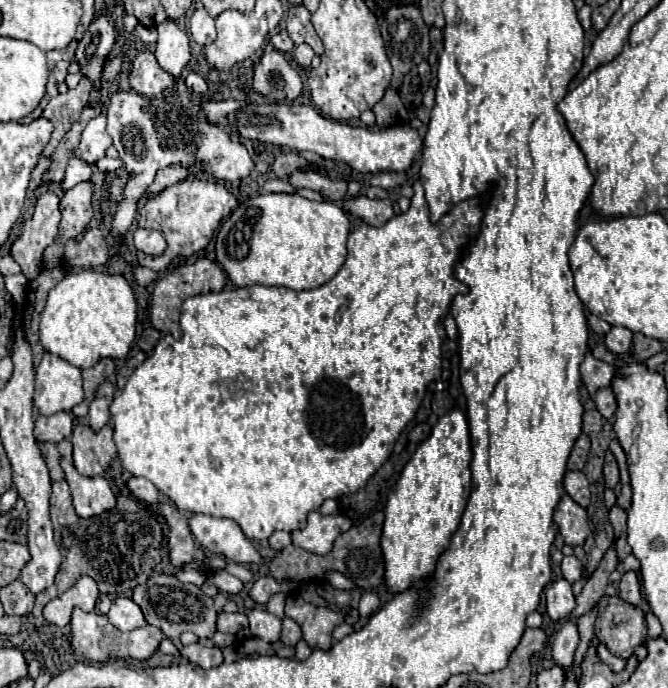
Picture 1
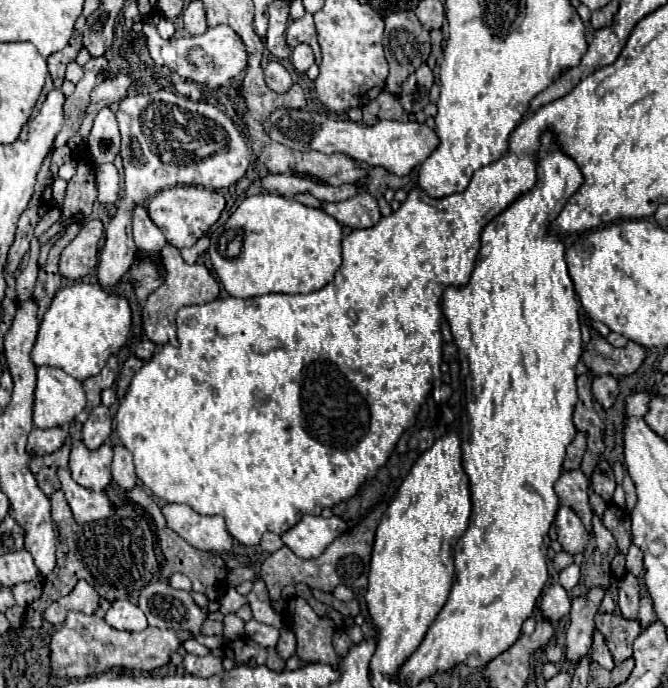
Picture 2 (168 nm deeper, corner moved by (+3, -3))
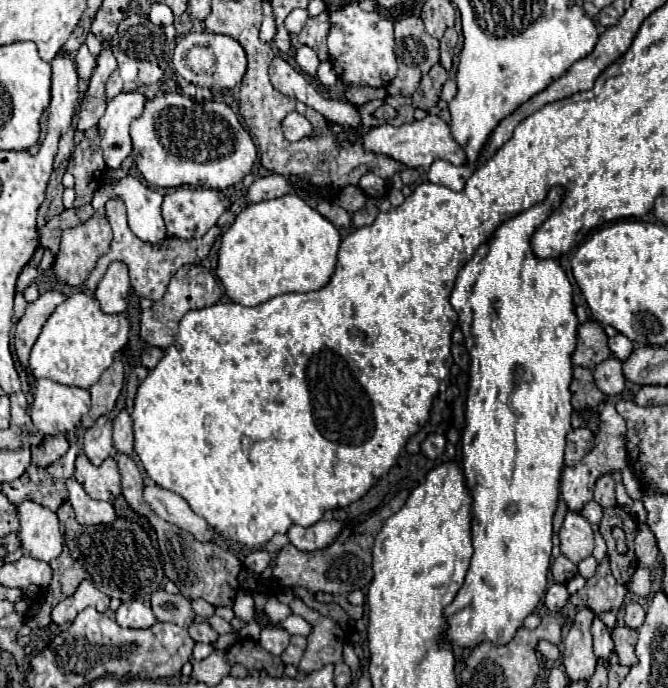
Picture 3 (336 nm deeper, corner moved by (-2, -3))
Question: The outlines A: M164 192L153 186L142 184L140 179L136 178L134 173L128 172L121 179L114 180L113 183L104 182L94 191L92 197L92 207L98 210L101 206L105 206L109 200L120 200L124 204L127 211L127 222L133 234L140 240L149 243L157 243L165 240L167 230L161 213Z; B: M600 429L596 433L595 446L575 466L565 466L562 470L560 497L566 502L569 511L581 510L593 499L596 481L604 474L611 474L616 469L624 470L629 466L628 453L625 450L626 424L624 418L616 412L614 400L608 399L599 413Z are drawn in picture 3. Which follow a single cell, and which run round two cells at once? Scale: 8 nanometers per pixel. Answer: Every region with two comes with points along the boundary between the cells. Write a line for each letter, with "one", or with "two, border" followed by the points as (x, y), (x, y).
A: one
B: one

